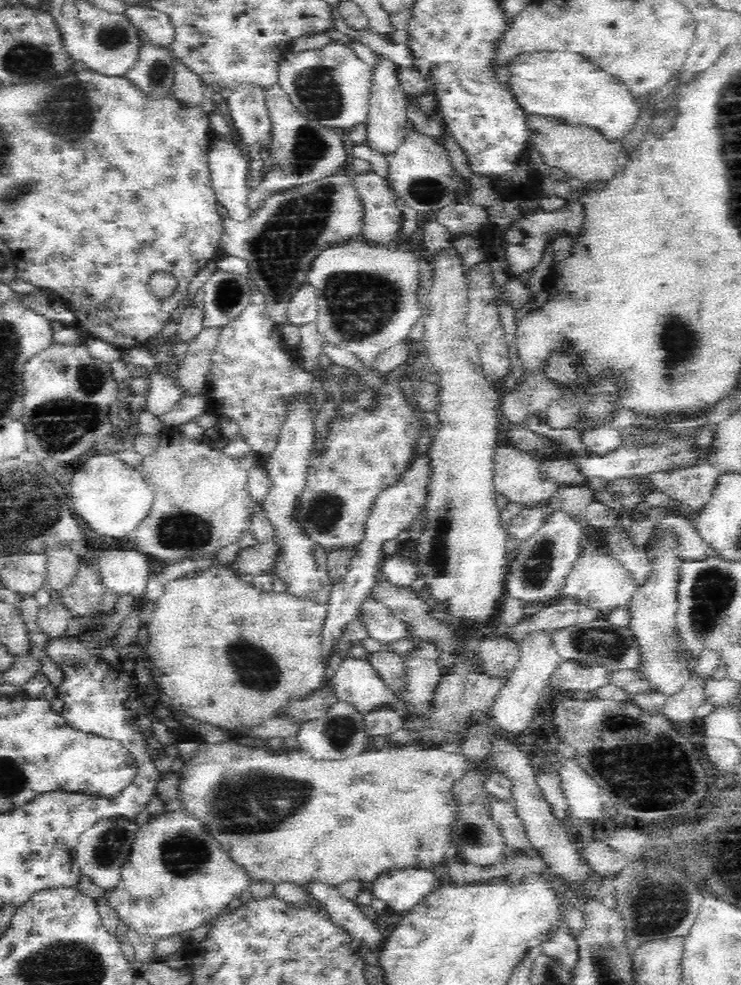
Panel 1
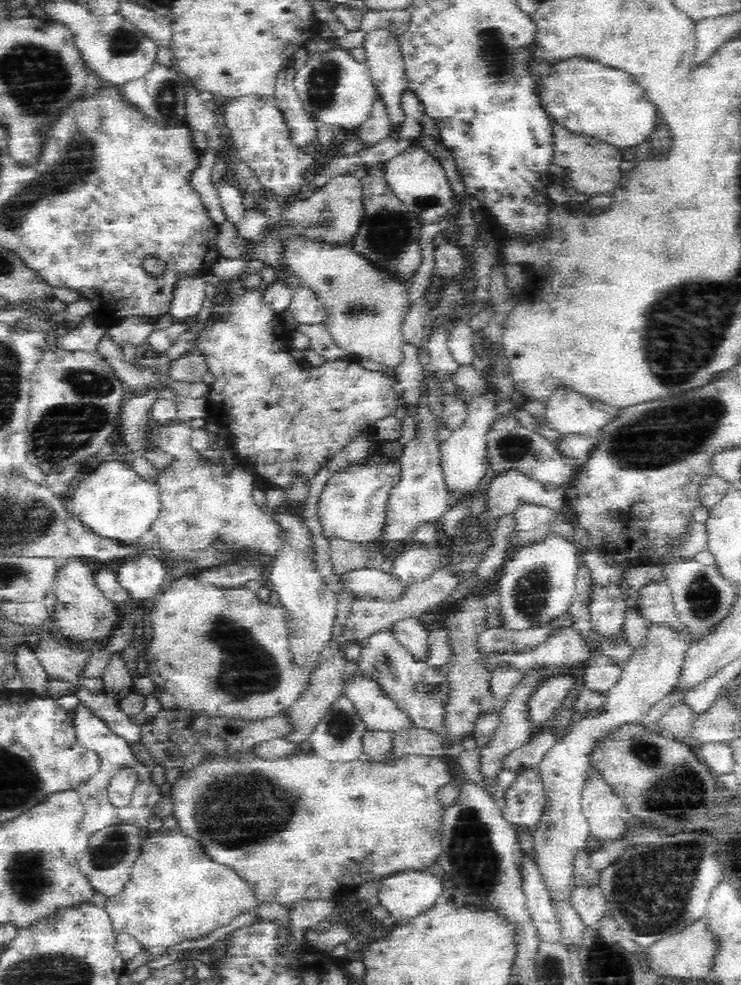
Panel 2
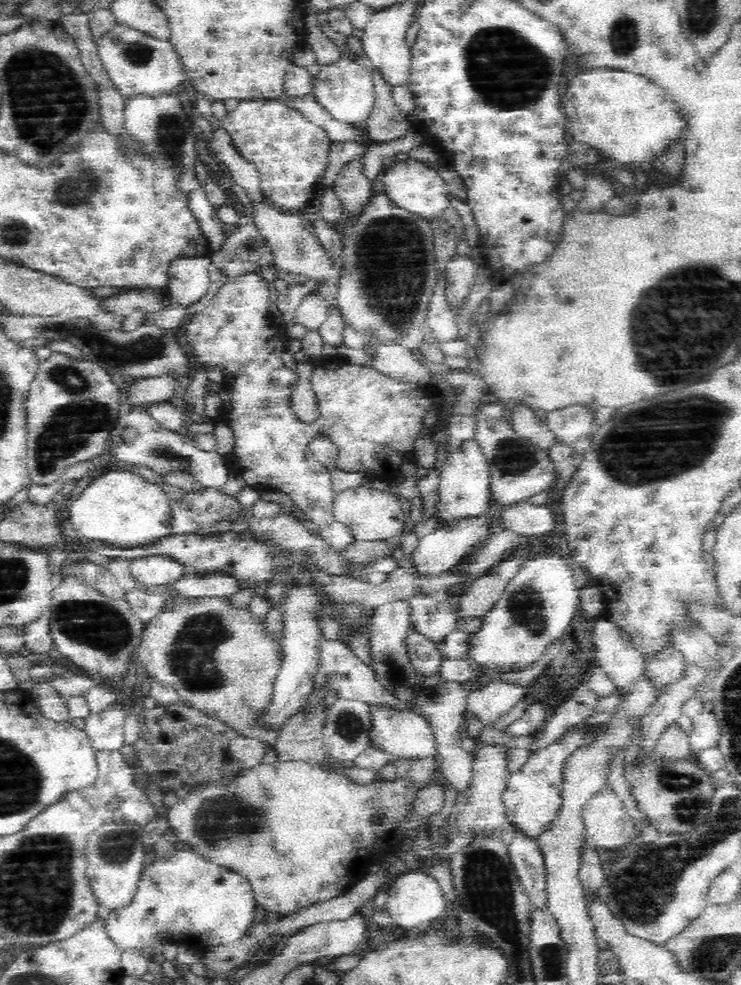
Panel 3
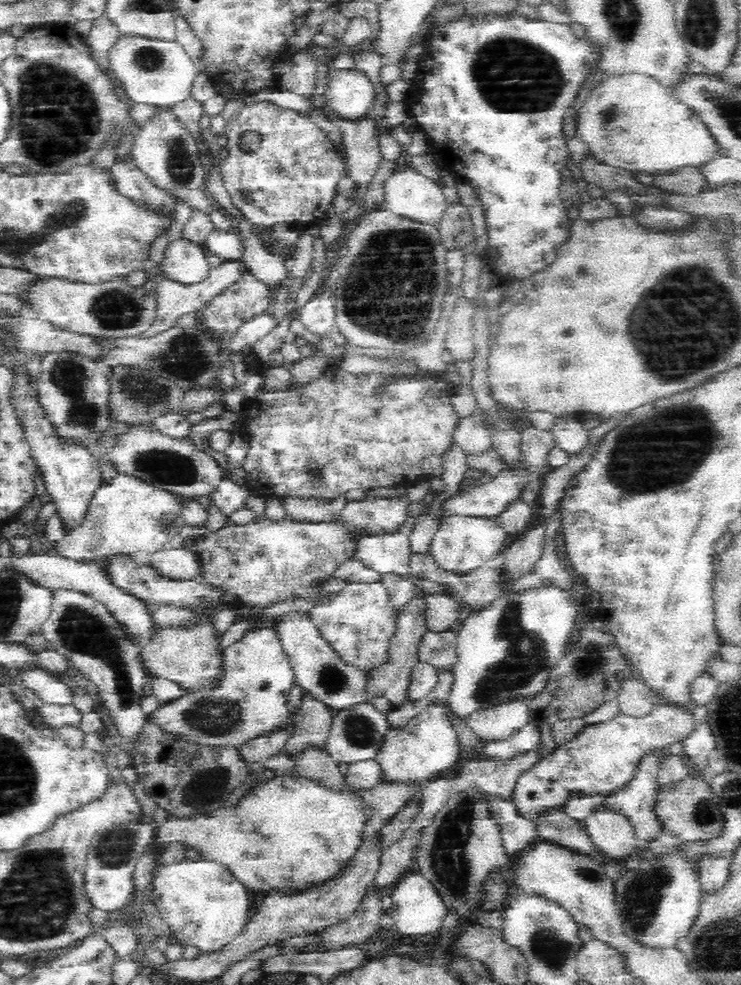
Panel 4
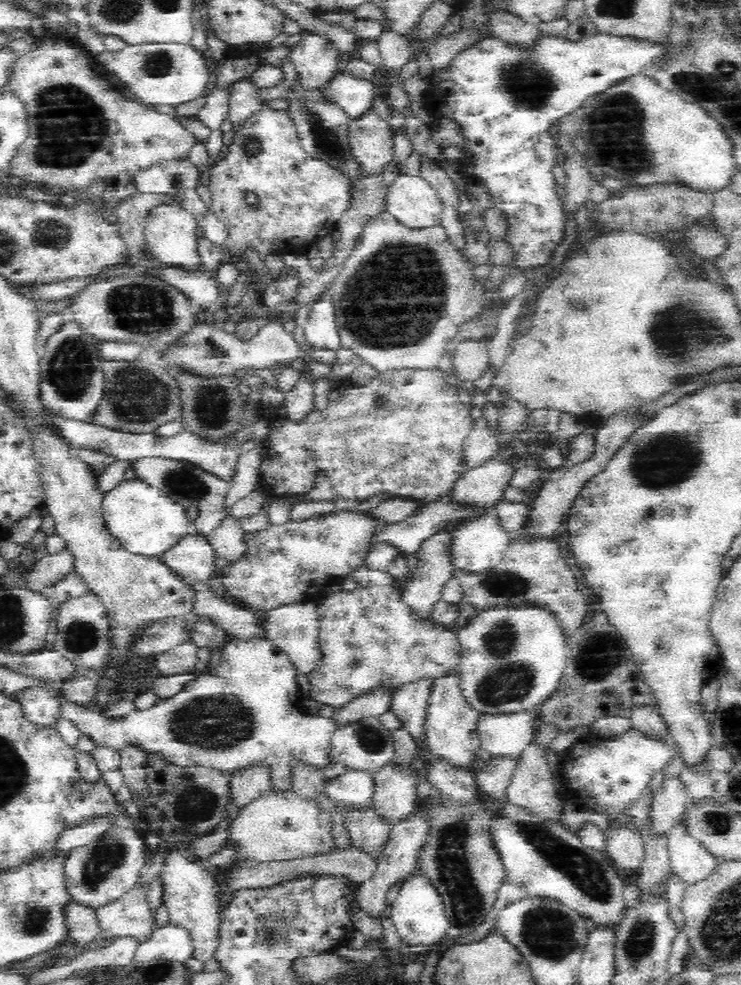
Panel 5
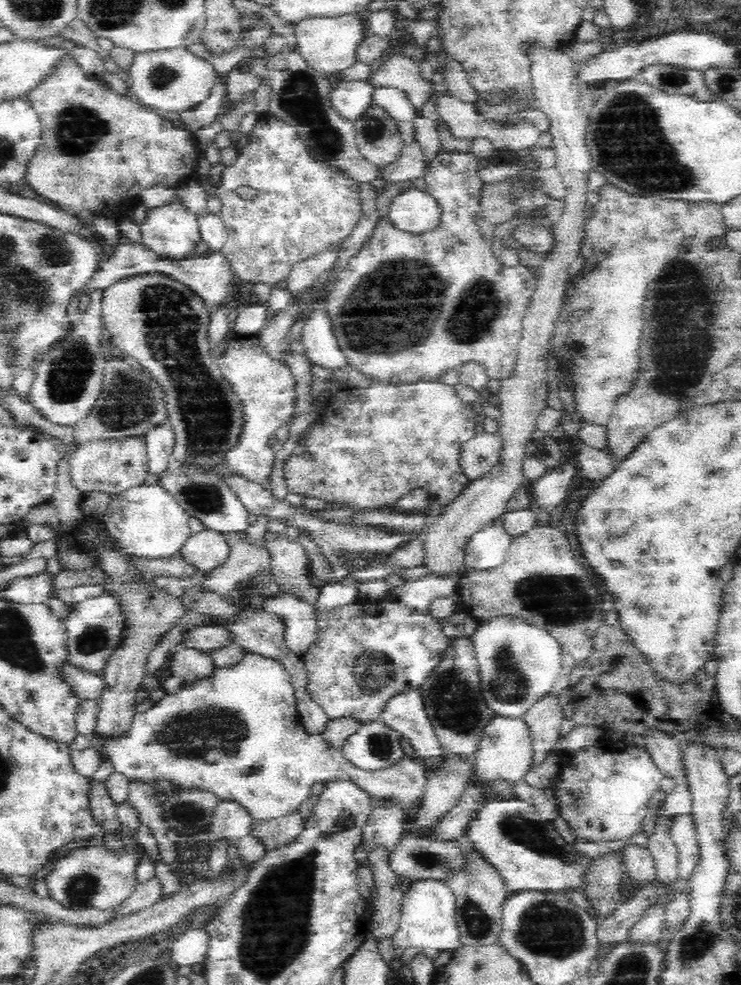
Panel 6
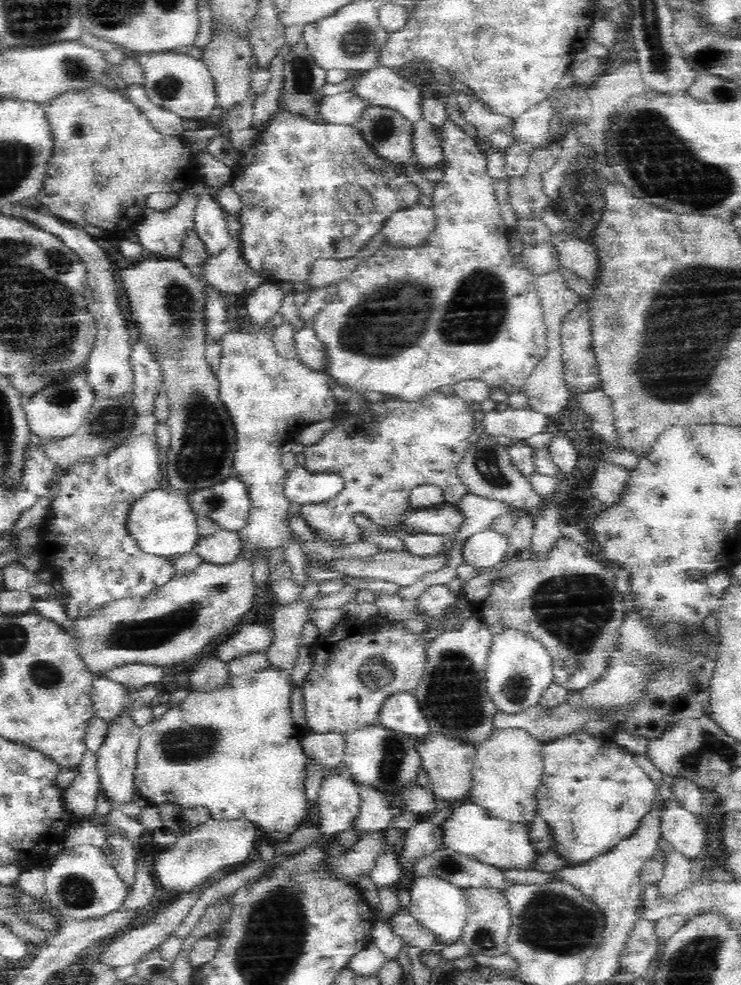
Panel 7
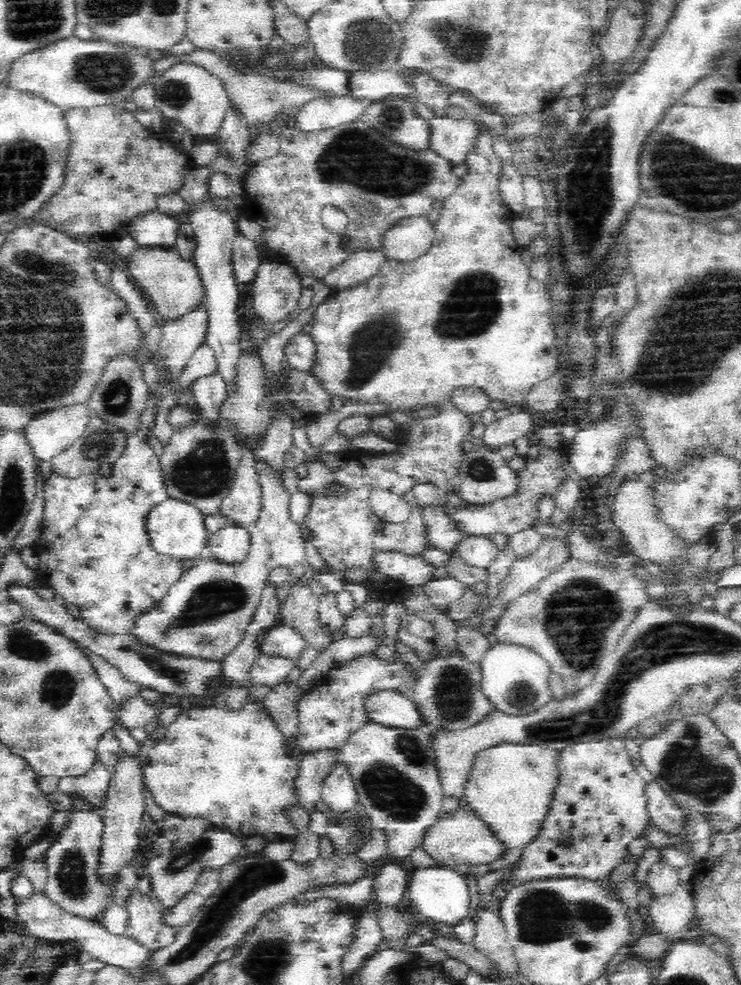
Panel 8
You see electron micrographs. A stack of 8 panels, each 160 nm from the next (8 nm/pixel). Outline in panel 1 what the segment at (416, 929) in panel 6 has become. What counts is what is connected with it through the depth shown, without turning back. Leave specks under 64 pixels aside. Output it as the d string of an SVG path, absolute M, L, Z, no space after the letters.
M396 867L384 871L372 885L374 897L384 900L389 910L405 914L435 889L436 876L430 869Z

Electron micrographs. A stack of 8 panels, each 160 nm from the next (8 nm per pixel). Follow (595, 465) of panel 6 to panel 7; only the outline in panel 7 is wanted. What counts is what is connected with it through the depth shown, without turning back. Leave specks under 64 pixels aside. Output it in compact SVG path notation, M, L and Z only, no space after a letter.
M604 459L598 460L589 486L599 503L603 506L611 505L619 497L627 478L628 469L604 461Z

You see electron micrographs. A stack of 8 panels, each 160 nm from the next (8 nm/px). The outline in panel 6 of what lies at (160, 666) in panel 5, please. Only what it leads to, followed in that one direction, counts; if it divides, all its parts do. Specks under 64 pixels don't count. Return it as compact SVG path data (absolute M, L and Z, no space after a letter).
M180 647L171 652L172 658L166 666L173 677L182 680L187 677L209 677L217 669L206 651Z

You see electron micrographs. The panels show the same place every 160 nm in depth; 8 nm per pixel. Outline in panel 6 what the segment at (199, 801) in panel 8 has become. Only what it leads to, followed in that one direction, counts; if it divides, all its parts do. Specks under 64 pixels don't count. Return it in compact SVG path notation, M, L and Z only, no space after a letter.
M244 650L242 658L238 659L232 666L216 669L214 674L209 677L197 678L197 681L187 686L180 685L172 694L166 693L159 701L154 702L153 707L150 709L145 712L135 712L129 722L128 730L126 730L124 734L104 736L99 731L94 731L89 738L92 740L92 747L112 761L115 770L120 774L125 774L129 781L148 781L148 783L154 784L158 779L168 779L183 786L184 789L191 789L192 787L208 789L220 797L220 802L226 799L234 799L242 803L242 805L248 809L250 816L254 819L277 817L298 810L302 802L310 796L310 790L316 782L325 784L328 781L352 781L355 782L356 785L363 787L364 790L367 790L372 800L380 797L394 797L396 801L398 801L398 805L404 807L406 810L412 808L413 805L416 805L418 800L421 800L421 796L424 794L428 782L427 768L421 760L414 758L414 756L410 756L410 754L404 753L400 757L400 760L397 760L392 766L379 771L365 771L354 766L351 762L348 762L347 758L342 756L340 750L337 750L337 748L325 738L325 730L320 734L309 734L307 728L302 726L302 721L296 722L296 726L294 726L294 724L288 724L288 716L286 716L286 714L288 714L288 708L284 708L284 706L288 706L288 686L293 686L292 679L290 679L290 675L288 675L288 672L279 661Z

